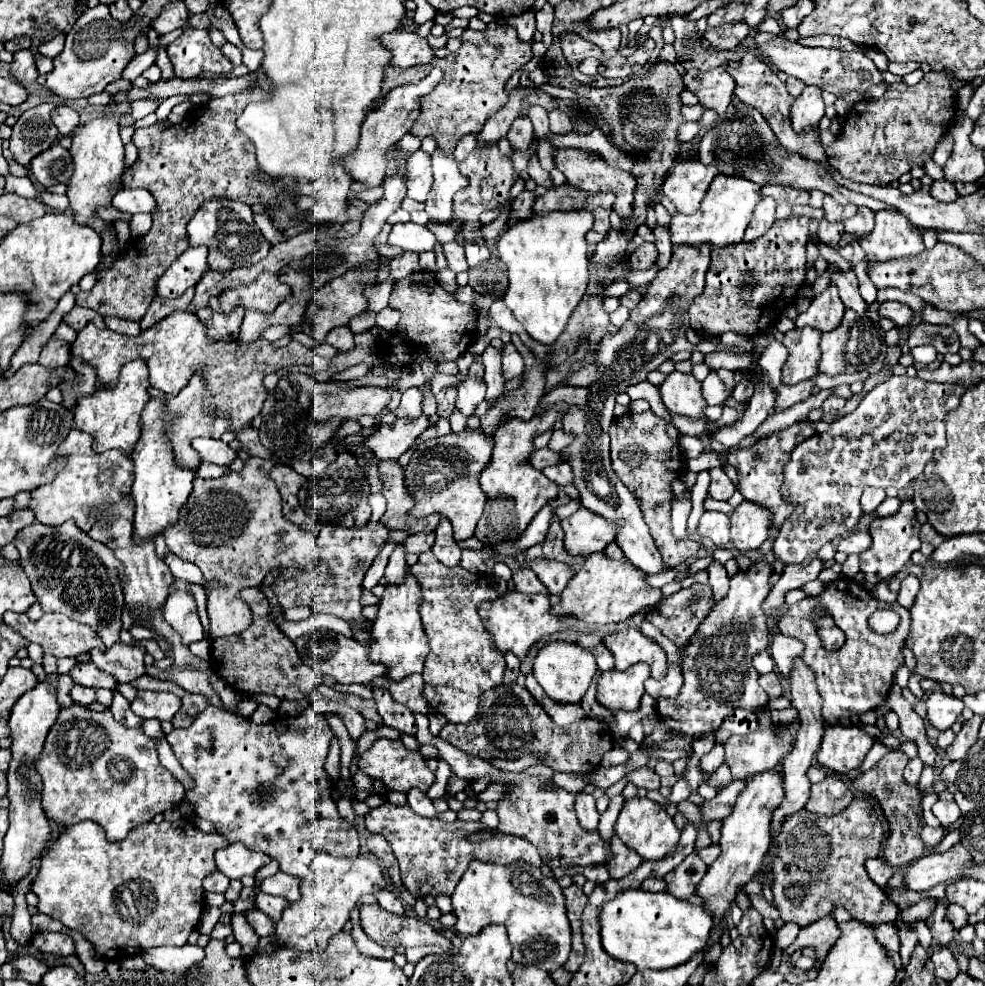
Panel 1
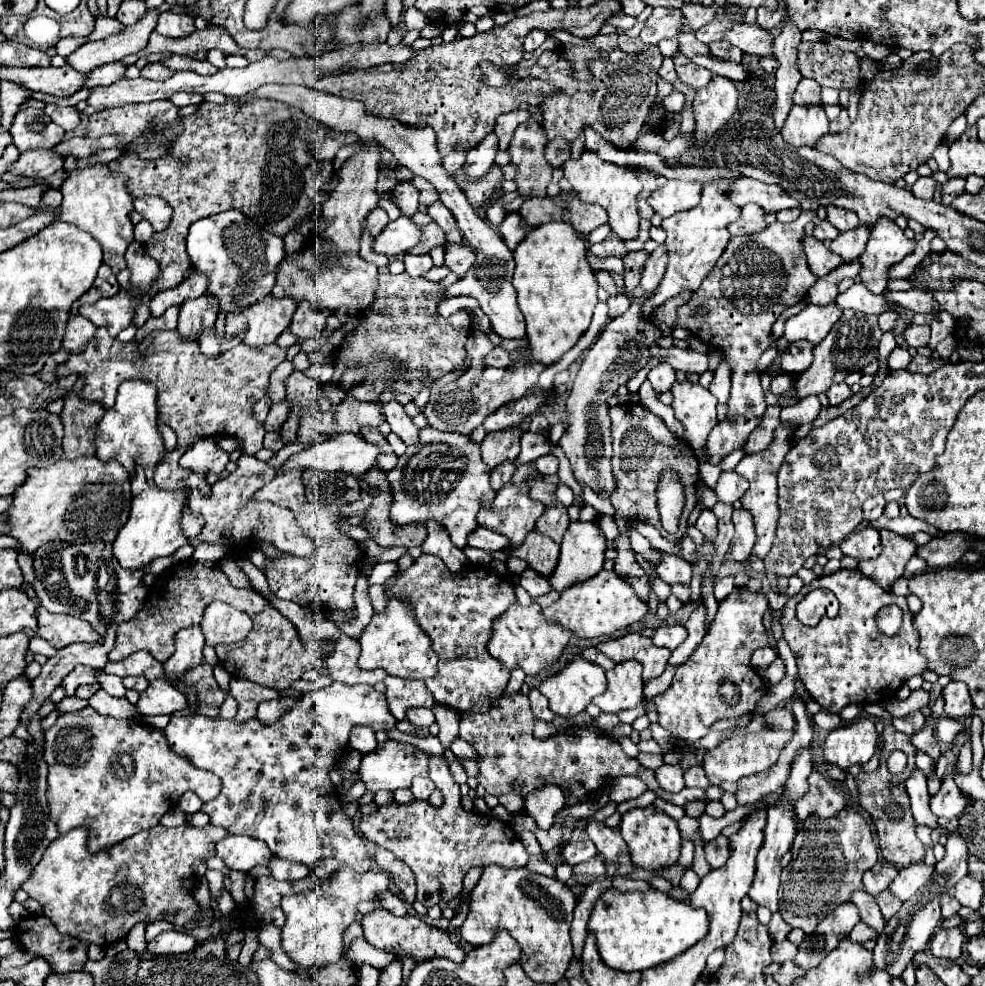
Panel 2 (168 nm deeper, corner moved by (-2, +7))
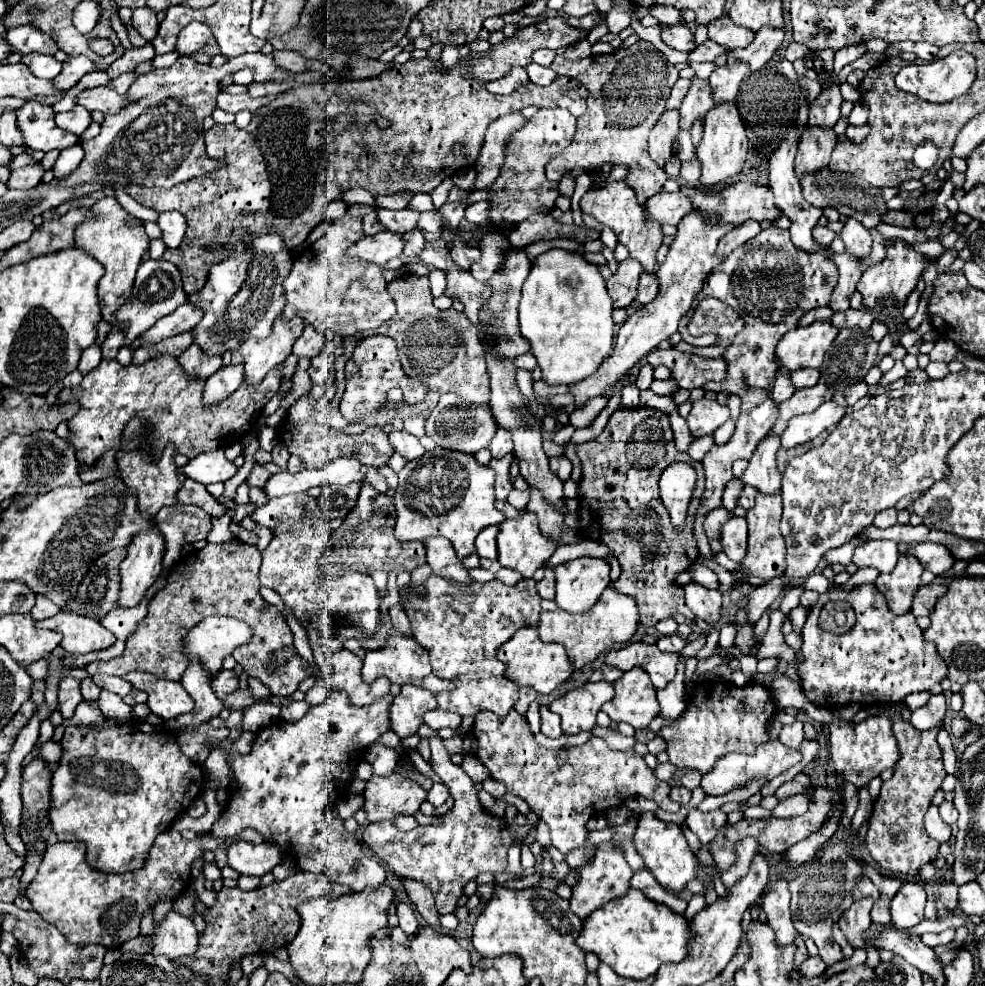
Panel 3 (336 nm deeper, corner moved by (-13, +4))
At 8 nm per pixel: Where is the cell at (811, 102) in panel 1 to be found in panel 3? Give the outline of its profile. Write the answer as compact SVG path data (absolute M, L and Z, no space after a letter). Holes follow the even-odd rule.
M806 127L796 153L796 173L804 171L818 171L828 165L830 155L838 143L838 135L834 129L826 127Z

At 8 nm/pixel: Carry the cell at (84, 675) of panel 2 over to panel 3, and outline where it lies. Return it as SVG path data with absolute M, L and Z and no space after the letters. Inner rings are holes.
M64 677L60 681L58 687L58 705L62 711L64 719L70 719L74 715L76 705L82 701L82 693L80 693L80 679L74 677Z

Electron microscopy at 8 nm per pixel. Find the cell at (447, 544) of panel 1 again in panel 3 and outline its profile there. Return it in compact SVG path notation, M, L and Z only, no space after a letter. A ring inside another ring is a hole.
M430 537L426 541L426 551L426 561L436 575L462 583L468 583L472 579L464 563L456 557L456 551L452 549L452 545L448 545L448 541L444 541L444 537Z

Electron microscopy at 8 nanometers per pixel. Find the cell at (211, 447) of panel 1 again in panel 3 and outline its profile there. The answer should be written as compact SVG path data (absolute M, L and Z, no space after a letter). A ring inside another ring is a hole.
M224 449L204 451L204 453L196 455L194 459L190 459L186 467L180 467L182 475L186 475L198 483L204 483L204 485L228 481L236 471L238 471L238 467L224 457Z

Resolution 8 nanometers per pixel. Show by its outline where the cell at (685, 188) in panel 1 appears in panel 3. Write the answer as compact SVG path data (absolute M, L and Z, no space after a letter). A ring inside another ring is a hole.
M658 193L646 201L646 209L650 211L652 219L658 223L678 225L678 221L692 211L692 201L684 193Z

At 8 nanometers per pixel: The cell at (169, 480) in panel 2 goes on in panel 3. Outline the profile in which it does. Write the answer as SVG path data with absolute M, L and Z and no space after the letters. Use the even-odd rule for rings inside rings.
M186 479L178 491L178 501L180 503L192 503L192 505L198 505L202 507L208 515L212 517L222 517L226 513L226 507L220 505L208 491L206 491L206 485L200 485L192 479Z

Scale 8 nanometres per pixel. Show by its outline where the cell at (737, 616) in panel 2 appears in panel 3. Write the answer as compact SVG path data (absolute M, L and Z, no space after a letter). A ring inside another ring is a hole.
M708 683L694 685L692 697L688 701L686 711L680 719L668 727L658 731L660 737L666 737L666 753L670 763L678 767L674 779L680 777L684 769L698 769L700 773L708 773L716 759L726 755L728 751L738 753L754 753L756 745L768 741L766 725L776 713L776 703L770 695L770 689L764 685L750 683L746 687L736 687L730 683Z

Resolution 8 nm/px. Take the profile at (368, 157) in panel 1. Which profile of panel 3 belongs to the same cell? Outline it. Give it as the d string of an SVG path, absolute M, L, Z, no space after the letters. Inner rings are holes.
M350 213L334 219L330 229L320 241L314 243L314 259L298 257L290 275L284 281L286 307L284 317L302 317L312 323L322 335L354 335L358 331L378 329L382 323L394 317L396 307L386 289L382 269L378 265L368 265L364 261L352 261L346 249L352 247L360 237L364 237L362 219ZM332 331L332 333L328 333Z

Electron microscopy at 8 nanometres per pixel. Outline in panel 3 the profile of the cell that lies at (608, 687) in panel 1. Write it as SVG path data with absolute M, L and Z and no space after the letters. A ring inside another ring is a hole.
M630 669L614 683L614 689L614 699L602 707L614 723L626 721L634 729L646 729L648 723L660 713L656 689L648 681L648 673L644 673L644 669Z

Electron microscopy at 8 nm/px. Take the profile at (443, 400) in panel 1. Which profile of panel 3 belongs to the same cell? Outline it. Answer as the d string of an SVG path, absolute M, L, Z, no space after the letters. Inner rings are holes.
M444 393L440 397L438 405L434 407L434 411L430 413L430 417L426 419L426 433L430 437L432 437L432 433L442 435L446 449L456 449L456 451L464 451L464 453L474 455L478 449L488 447L492 437L498 431L498 421L490 409L492 409L490 403L472 405L472 403L458 399L454 393Z

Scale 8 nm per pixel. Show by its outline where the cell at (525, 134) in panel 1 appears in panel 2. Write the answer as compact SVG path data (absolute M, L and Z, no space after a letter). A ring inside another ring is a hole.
M531 116L527 124L521 124L509 144L511 164L517 166L515 182L517 194L523 198L543 198L547 196L547 186L551 182L551 166L545 160L545 148L549 144L543 116Z

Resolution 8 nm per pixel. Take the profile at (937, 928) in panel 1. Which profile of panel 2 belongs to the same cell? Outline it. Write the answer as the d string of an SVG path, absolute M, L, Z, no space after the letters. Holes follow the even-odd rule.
M957 928L953 930L937 930L937 934L931 940L929 952L937 958L945 958L945 960L959 960L959 956L963 954L963 942L965 942L965 934Z

